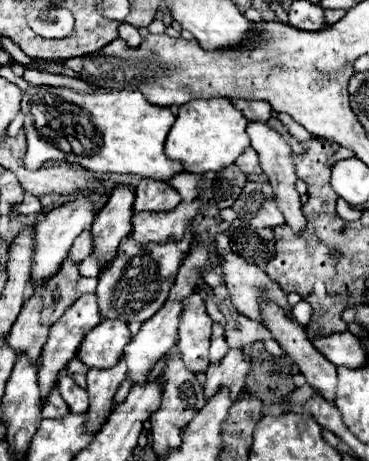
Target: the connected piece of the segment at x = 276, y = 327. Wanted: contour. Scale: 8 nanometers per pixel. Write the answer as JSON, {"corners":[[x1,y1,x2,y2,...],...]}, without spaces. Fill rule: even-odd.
{"corners":[[263,302,261,312,263,312,263,322,267,324,269,332,281,344,281,348,291,356,291,360,295,360,295,364,299,366,301,374,307,378,307,384,311,388,315,388,325,400,333,402,335,400,335,388,337,388,337,372,335,372,335,366,331,362,327,362,327,360,323,360,323,356,313,348,313,344,305,336,305,328,301,324,297,324,293,318,287,318,287,314,277,304]]}

